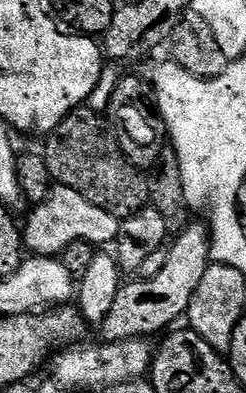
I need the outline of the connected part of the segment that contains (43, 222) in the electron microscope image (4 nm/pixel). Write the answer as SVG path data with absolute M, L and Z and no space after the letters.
M56 185L48 192L46 201L35 204L31 208L28 220L23 220L25 248L36 257L60 257L67 247L75 243L115 244L120 232L121 220L115 219L106 209L98 209L98 205L90 205L86 197L74 193L74 189Z

